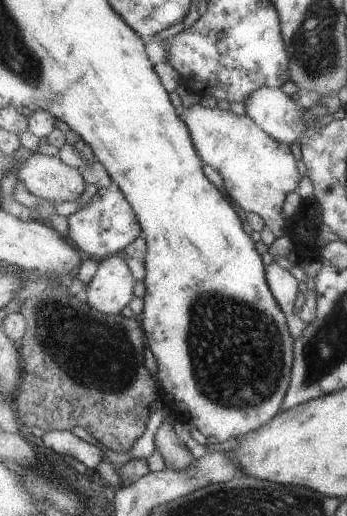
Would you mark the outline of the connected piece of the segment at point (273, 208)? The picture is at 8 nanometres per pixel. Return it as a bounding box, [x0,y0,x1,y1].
[181,105,303,234]

